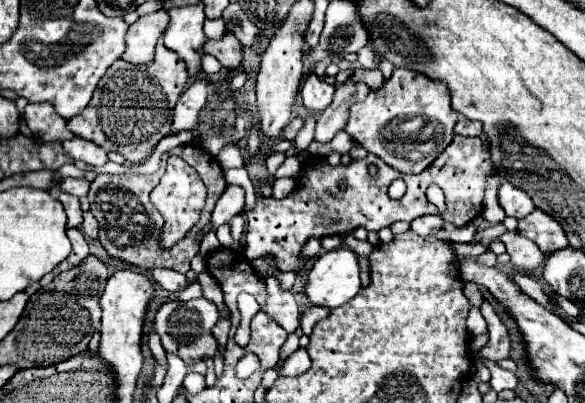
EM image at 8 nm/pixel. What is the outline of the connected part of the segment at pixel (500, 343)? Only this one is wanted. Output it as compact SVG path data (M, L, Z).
M482 299L482 307L480 307L486 323L488 323L488 343L482 347L482 351L478 353L480 357L492 359L492 361L502 361L510 357L510 335L506 325L500 321L494 305L490 303L490 299Z

